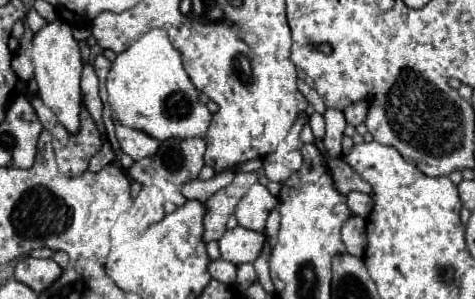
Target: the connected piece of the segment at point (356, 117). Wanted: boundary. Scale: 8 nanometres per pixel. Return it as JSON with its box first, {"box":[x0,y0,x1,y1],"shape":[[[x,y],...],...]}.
{"box":[343,102,367,124],"shape":[[[355,102],[355,104],[349,104],[343,114],[345,114],[345,120],[347,124],[361,124],[365,120],[365,112],[367,112],[367,102]]]}

